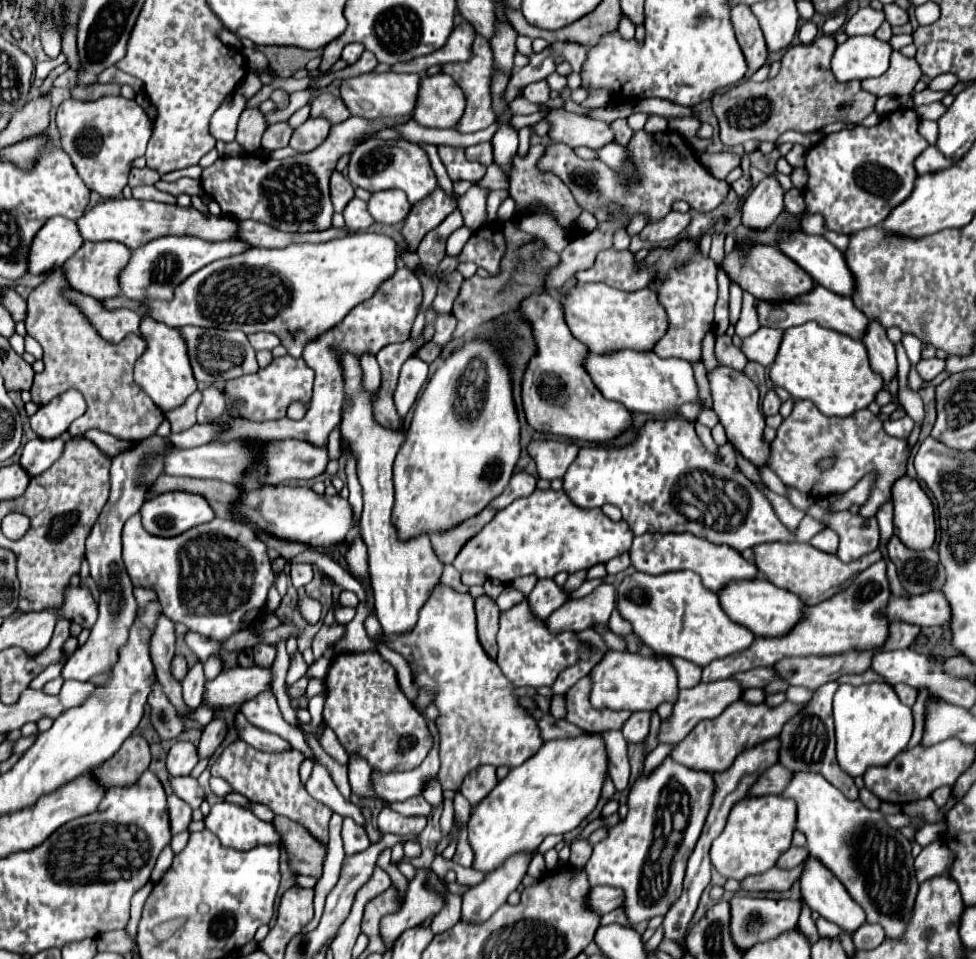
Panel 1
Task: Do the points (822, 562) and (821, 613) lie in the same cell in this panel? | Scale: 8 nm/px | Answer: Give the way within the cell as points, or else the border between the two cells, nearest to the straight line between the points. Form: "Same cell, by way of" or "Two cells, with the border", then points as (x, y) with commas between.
Two cells, with the border (804, 606), (822, 603), (829, 599), (830, 596), (836, 595), (842, 588), (846, 588), (846, 584), (849, 584), (855, 575), (868, 569), (877, 561)

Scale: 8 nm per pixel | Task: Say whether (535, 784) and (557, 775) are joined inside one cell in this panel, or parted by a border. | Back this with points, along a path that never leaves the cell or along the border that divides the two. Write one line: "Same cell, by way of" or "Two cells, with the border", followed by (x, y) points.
Same cell, by way of (545, 779)

